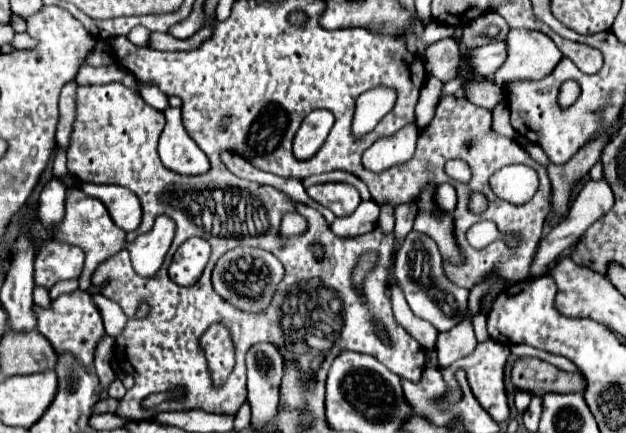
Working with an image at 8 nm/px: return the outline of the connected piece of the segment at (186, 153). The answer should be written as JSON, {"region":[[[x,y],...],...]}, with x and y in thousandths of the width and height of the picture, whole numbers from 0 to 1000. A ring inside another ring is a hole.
{"region":[[[267,249],[264,254],[264,300],[254,319],[254,360],[257,374],[289,402],[289,406],[321,406],[334,397],[334,365],[327,351],[312,337],[305,314],[292,296],[289,254],[286,249]]]}

